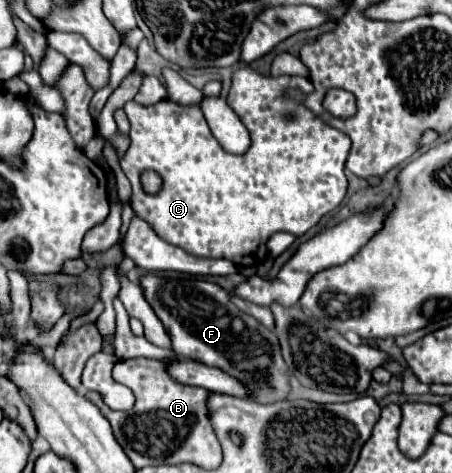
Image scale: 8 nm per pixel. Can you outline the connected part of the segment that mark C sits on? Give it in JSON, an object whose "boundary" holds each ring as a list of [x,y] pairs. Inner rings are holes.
{"boundary":[[[240,67],[234,71],[232,75],[232,87],[230,87],[230,93],[228,93],[228,103],[232,103],[232,109],[234,113],[242,119],[242,123],[248,127],[250,131],[250,137],[252,137],[252,145],[250,149],[244,153],[244,155],[232,155],[232,153],[226,153],[220,143],[216,141],[214,136],[200,111],[200,107],[196,105],[180,105],[180,103],[174,103],[170,99],[162,99],[160,103],[156,105],[140,105],[136,101],[130,101],[128,105],[124,105],[124,111],[128,115],[128,121],[130,121],[130,147],[128,151],[124,153],[124,157],[120,159],[120,167],[122,171],[126,173],[126,177],[130,179],[132,183],[132,195],[130,195],[130,205],[132,209],[136,211],[136,215],[140,215],[146,223],[152,225],[152,229],[156,231],[156,235],[160,235],[160,239],[184,249],[186,253],[194,255],[194,257],[208,257],[208,259],[214,259],[214,257],[220,257],[220,259],[230,259],[234,261],[238,267],[248,267],[248,265],[256,265],[264,259],[266,255],[266,241],[272,233],[276,231],[290,231],[294,235],[302,235],[306,233],[312,225],[316,225],[324,213],[332,211],[334,207],[338,207],[346,195],[346,187],[348,187],[348,179],[344,175],[344,163],[348,159],[348,153],[350,153],[350,139],[340,133],[338,129],[332,129],[328,125],[324,125],[322,119],[318,119],[314,113],[310,113],[306,107],[298,105],[298,103],[292,103],[290,99],[284,97],[284,89],[286,87],[298,87],[300,91],[304,93],[310,93],[312,91],[312,83],[308,77],[298,77],[298,75],[280,75],[280,77],[272,77],[272,75],[262,75],[260,71],[252,69],[252,67]],[[144,171],[156,171],[160,177],[162,177],[162,189],[158,193],[148,193],[144,191],[144,185],[142,185],[142,173]]]}

